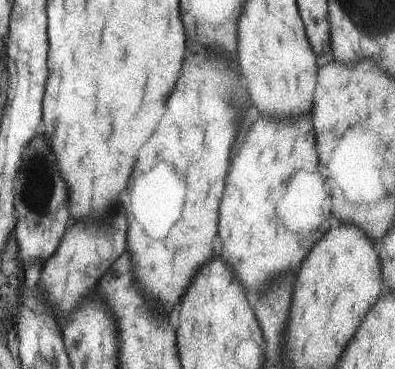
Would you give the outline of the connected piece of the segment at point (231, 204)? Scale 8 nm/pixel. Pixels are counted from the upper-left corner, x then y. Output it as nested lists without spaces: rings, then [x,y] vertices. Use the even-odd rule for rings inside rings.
[[[259,115],[229,165],[225,193],[219,207],[219,235],[223,243],[217,245],[218,254],[237,271],[237,277],[243,281],[252,302],[257,299],[253,293],[257,293],[259,287],[265,287],[265,283],[269,285],[273,275],[297,271],[315,245],[315,241],[293,241],[297,237],[287,229],[283,231],[285,225],[279,223],[277,211],[277,201],[287,189],[289,179],[299,171],[317,171],[319,158],[315,133],[309,121],[309,116],[279,121]]]

